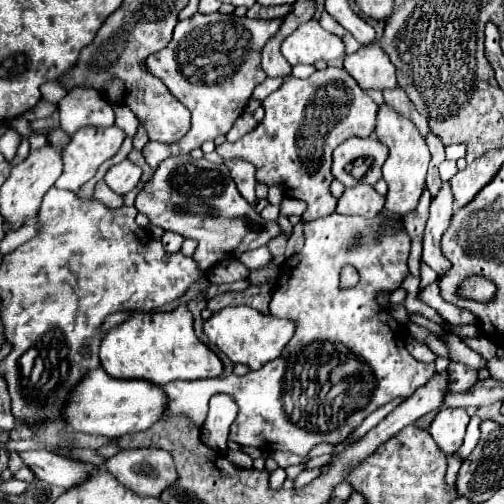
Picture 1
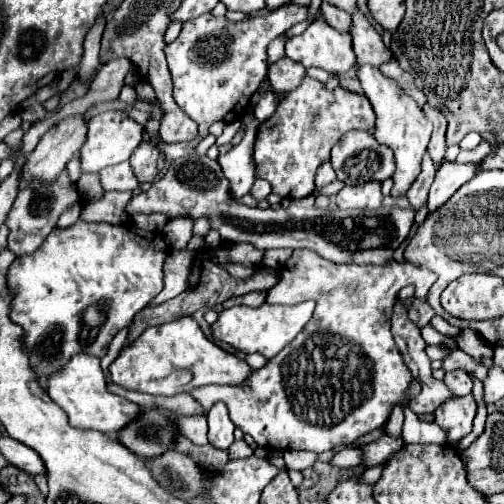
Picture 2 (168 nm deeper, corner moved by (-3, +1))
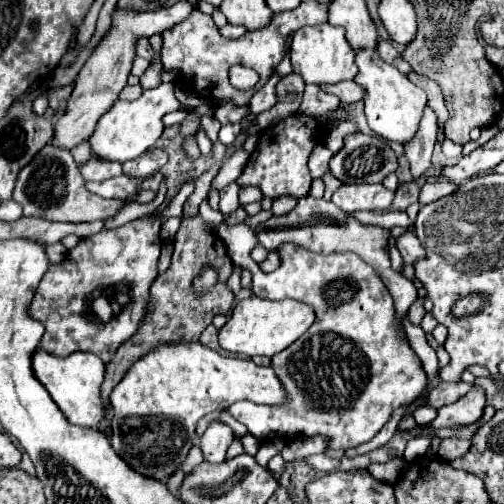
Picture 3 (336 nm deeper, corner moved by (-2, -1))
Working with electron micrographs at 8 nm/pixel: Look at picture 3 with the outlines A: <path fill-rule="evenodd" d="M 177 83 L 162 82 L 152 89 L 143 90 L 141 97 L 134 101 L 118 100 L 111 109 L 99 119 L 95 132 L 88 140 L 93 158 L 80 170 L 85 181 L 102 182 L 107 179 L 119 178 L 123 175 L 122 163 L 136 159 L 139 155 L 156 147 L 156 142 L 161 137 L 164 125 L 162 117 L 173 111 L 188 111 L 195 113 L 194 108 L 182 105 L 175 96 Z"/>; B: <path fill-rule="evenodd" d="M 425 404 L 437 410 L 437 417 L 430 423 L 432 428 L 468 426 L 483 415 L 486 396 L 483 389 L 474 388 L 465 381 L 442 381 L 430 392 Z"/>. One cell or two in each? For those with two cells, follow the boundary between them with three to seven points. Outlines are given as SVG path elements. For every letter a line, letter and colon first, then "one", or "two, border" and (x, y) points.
A: two, border (93, 157), (101, 161), (116, 161), (121, 164)
B: two, border (473, 388), (453, 402), (442, 404), (436, 409)

